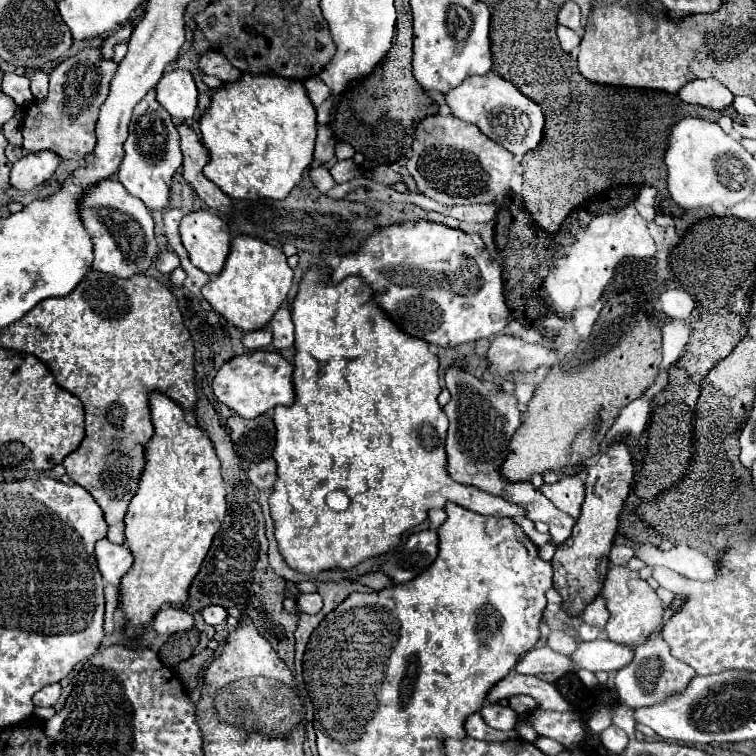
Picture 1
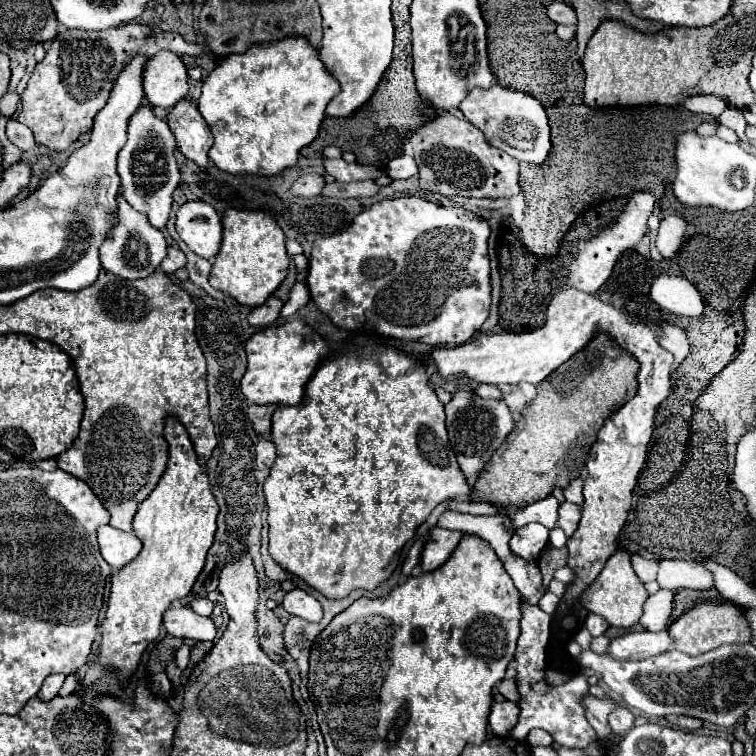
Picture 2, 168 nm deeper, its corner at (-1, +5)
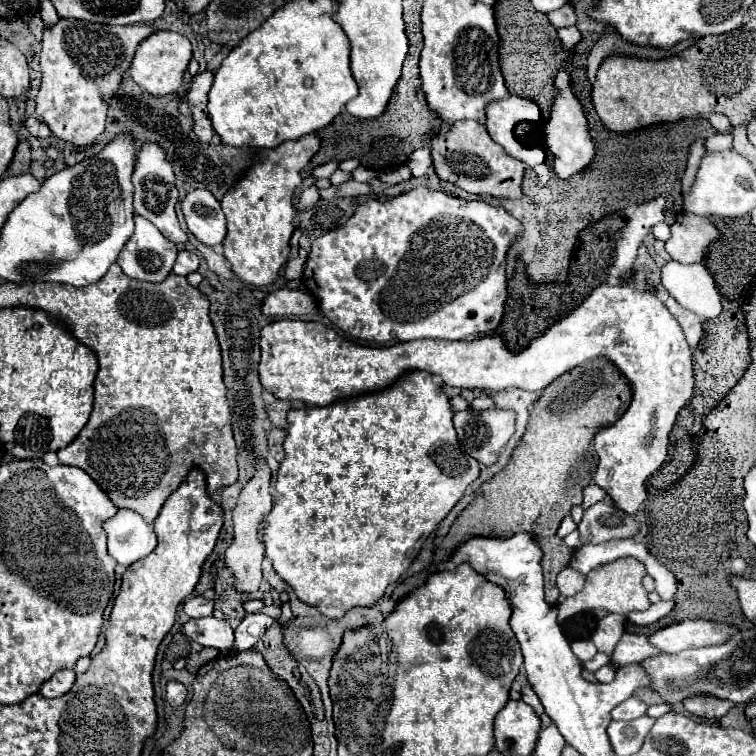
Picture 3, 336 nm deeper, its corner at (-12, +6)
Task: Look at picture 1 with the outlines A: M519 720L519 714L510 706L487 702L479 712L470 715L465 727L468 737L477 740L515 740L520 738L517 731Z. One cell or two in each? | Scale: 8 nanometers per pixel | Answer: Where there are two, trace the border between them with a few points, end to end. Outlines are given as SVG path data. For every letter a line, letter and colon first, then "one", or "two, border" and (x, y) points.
A: two, border (479, 712), (481, 717), (495, 728), (507, 730), (514, 726), (516, 727)

